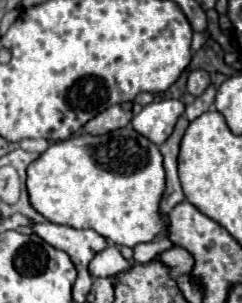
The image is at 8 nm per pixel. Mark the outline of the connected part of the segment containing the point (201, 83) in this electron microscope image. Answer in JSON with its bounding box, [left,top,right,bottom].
[186,70,210,96]

